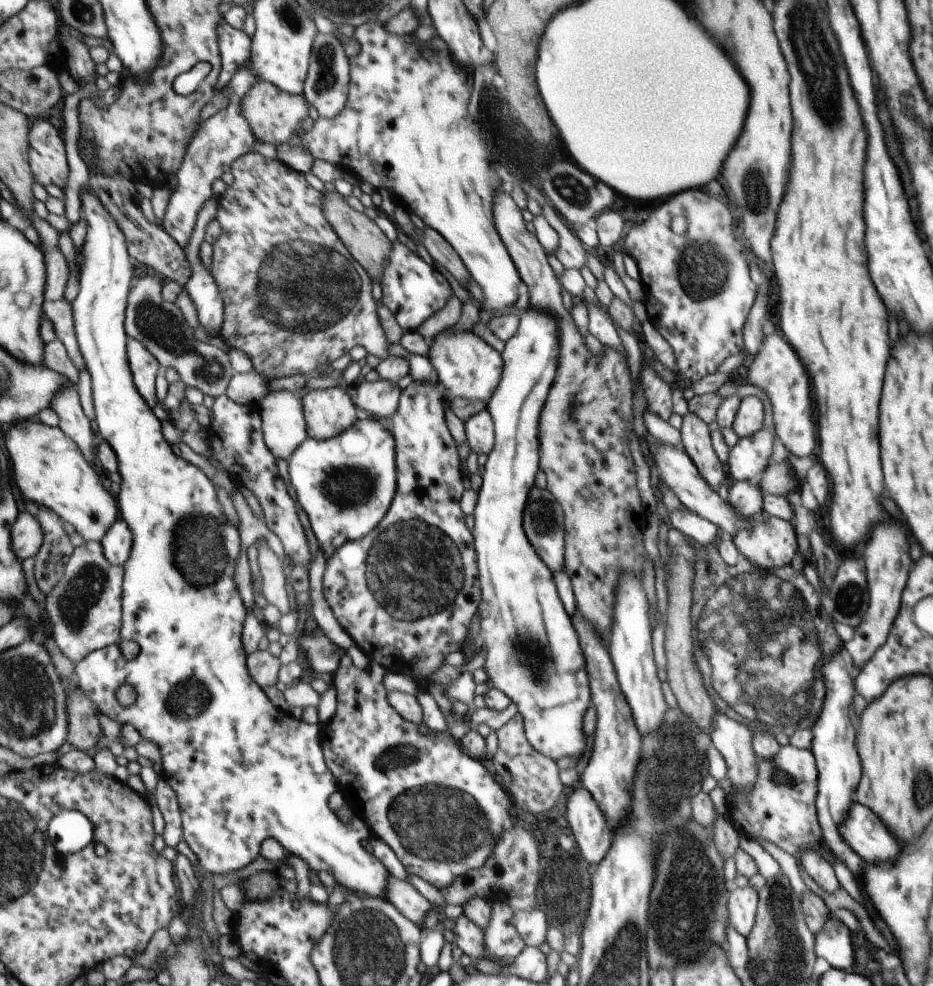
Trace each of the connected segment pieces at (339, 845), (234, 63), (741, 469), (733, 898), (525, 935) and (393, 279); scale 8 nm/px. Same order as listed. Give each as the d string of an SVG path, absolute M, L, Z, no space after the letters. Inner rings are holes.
M84 188L82 193L82 217L87 217L90 224L90 230L86 236L83 250L81 250L81 262L79 265L81 288L72 303L74 310L74 321L77 326L78 343L81 352L87 361L88 371L92 376L94 388L94 403L96 406L95 429L99 437L103 437L109 441L109 444L115 449L118 456L119 474L121 475L121 489L118 494L118 502L120 504L120 514L123 520L129 523L134 534L134 545L129 560L124 563L124 593L122 607L124 608L124 617L122 624L122 640L133 640L139 646L139 654L132 660L127 660L121 652L119 645L109 645L105 648L92 652L87 658L75 665L75 679L77 686L81 687L102 710L102 714L107 715L115 720L119 725L127 723L133 724L137 730L143 735L143 738L153 742L158 746L162 756L162 777L173 787L177 793L180 809L182 812L182 823L184 826L184 840L196 855L200 868L206 874L227 874L227 872L237 872L245 866L249 866L251 862L255 862L259 856L262 856L262 844L267 839L277 839L291 855L301 857L311 869L318 872L328 872L337 883L345 886L349 891L358 893L360 896L371 896L375 898L383 898L385 896L387 885L390 885L390 873L375 858L373 853L367 852L364 848L364 842L371 837L371 830L360 816L356 816L349 824L343 824L339 820L339 816L335 814L330 807L330 796L339 790L338 780L335 778L334 771L329 767L327 758L325 757L324 741L320 738L319 726L317 723L308 724L303 720L293 718L286 710L279 708L273 704L273 701L267 696L267 693L252 679L248 667L248 656L243 644L243 629L248 613L245 608L245 602L239 594L239 588L235 584L235 570L237 570L237 560L241 554L241 536L239 536L238 527L233 524L223 514L221 500L218 495L218 488L215 483L205 474L201 472L198 466L184 460L175 447L172 446L165 436L163 436L163 428L161 421L155 416L149 403L143 398L135 384L133 373L130 367L130 358L128 357L128 332L126 331L126 310L128 307L129 293L134 284L134 278L137 276L138 263L130 255L126 234L122 231L121 226L105 203L102 203L88 188ZM123 684L132 684L138 692L138 701L129 708L121 706L117 700L117 689Z
M223 22L218 28L218 33L220 36L220 51L222 54L222 76L220 78L220 83L216 87L216 92L220 88L227 86L233 80L235 74L239 72L239 69L242 66L245 66L246 63L249 63L252 57L252 38L249 34L233 28L229 23Z
M761 428L751 436L741 437L730 448L725 473L730 481L759 482L766 469L773 446L773 434Z
M749 884L744 887L733 887L727 899L727 914L731 926L745 939L750 935L757 903L758 891Z
M533 906L524 911L514 911L511 921L525 947L537 947L545 942L549 926L541 910Z
M399 241L392 242L392 249L384 271L380 275L381 304L385 305L393 314L397 324L403 331L423 330L431 318L435 318L434 312L439 312L444 304L447 304L449 296L455 296L455 286L447 282L447 278L427 262L427 258L420 258L411 250L411 246L405 246Z

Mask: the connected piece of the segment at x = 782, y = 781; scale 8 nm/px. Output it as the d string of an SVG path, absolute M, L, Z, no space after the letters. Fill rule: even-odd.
M786 745L780 747L775 757L769 760L759 759L756 756L757 776L754 787L747 793L746 791L735 791L733 783L729 779L720 780L717 786L724 789L726 798L730 803L731 811L725 815L733 823L733 826L740 832L754 841L763 838L777 845L781 850L790 853L793 857L799 856L802 850L819 850L822 842L822 831L818 825L817 815L817 764L814 762L814 755L807 749L799 749Z

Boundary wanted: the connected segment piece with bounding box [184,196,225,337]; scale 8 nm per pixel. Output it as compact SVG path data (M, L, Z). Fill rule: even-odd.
M214 196L210 201L207 201L205 205L202 206L202 209L198 214L198 224L196 226L194 236L190 238L190 245L184 250L186 252L187 258L192 266L192 277L187 282L187 288L191 289L191 295L193 302L198 310L198 318L201 326L205 328L205 331L218 331L218 337L220 336L219 331L222 329L224 323L224 314L225 314L225 305L222 294L218 289L217 281L213 276L213 273L210 271L210 265L204 262L202 259L202 242L205 241L205 230L207 230L207 225L213 220L218 218L218 204L219 200Z

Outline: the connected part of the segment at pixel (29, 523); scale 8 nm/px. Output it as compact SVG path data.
M24 508L15 522L13 530L13 546L21 558L36 557L42 549L45 538L42 522L31 512Z

